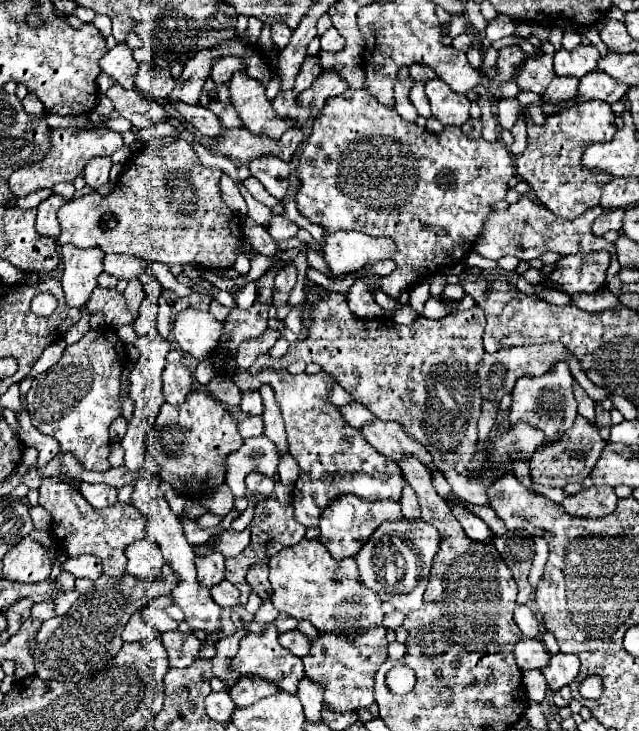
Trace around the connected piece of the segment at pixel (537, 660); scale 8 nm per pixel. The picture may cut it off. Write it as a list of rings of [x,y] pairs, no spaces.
[[[521,637],[515,643],[515,659],[521,671],[529,671],[529,669],[541,669],[543,665],[549,663],[549,651],[547,647],[539,641],[539,639],[529,639],[529,637]]]

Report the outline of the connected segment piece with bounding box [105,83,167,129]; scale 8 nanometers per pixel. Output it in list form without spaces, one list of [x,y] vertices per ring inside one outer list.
[[[115,83],[113,87],[109,87],[105,95],[113,101],[115,111],[119,111],[119,115],[129,119],[135,129],[145,129],[149,125],[167,123],[163,105],[157,101],[149,101],[137,89],[123,89],[121,85]]]

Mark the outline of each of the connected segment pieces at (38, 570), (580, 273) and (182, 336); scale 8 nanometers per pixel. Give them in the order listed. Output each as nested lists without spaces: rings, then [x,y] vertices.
[[[25,537],[19,541],[7,557],[3,557],[3,575],[15,581],[37,583],[45,581],[51,573],[51,565],[47,557],[43,557],[43,547],[37,541]]]
[[[595,251],[587,255],[565,255],[557,261],[555,269],[545,275],[543,285],[559,287],[565,293],[597,293],[605,285],[611,255],[607,251]]]
[[[185,309],[173,323],[173,337],[179,347],[191,353],[195,359],[205,359],[215,349],[221,337],[223,323],[211,313],[199,309]]]

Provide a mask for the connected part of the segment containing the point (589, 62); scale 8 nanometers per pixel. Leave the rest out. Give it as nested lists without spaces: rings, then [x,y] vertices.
[[[579,45],[571,51],[561,49],[555,53],[555,73],[559,77],[577,77],[595,71],[595,65],[599,61],[599,51],[593,45]]]

